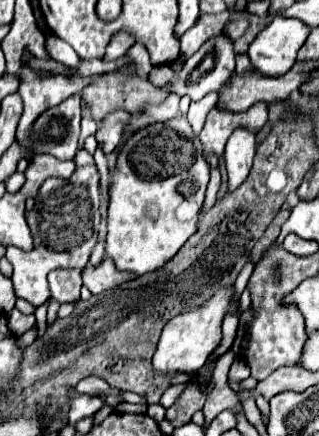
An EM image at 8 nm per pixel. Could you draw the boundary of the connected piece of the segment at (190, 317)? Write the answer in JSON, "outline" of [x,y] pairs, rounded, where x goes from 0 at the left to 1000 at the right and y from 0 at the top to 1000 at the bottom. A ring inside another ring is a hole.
{"outline":[[[690,663],[633,704],[602,709],[596,718],[564,718],[545,732],[533,732],[514,745],[508,773],[495,782],[476,823],[483,851],[502,860],[552,860],[552,856],[577,856],[577,851],[602,856],[627,846],[696,778],[696,732],[715,713],[746,713],[746,700],[727,700],[727,663]]]}

